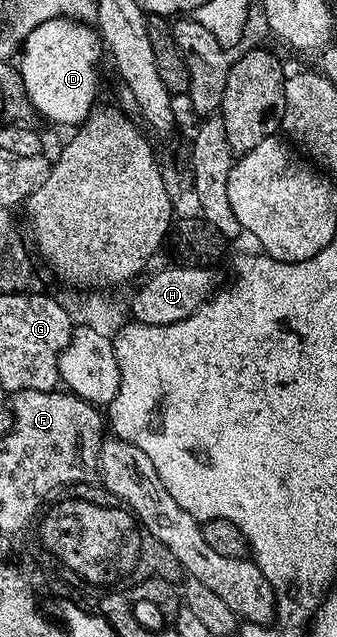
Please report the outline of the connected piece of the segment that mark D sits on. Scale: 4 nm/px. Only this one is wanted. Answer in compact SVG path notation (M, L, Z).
M80 20L40 22L40 26L26 33L20 52L21 48L22 57L16 60L16 67L35 113L54 124L81 125L98 96L98 59L104 56L104 48L97 31Z

